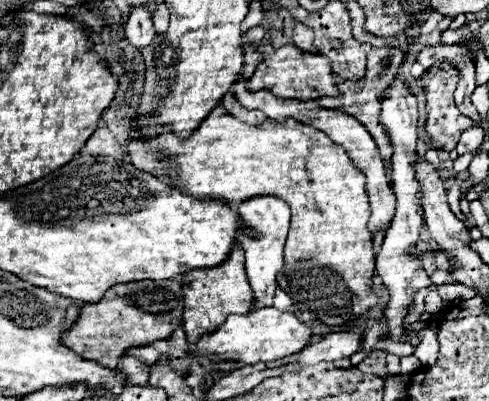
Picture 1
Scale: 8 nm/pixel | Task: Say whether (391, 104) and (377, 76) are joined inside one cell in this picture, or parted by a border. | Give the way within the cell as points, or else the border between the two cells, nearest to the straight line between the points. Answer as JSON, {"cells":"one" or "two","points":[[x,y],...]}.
{"cells":"two","points":[[391,170],[393,147],[384,126],[380,123],[379,116],[381,113],[381,98],[384,91],[395,81],[395,78],[400,77]]}

